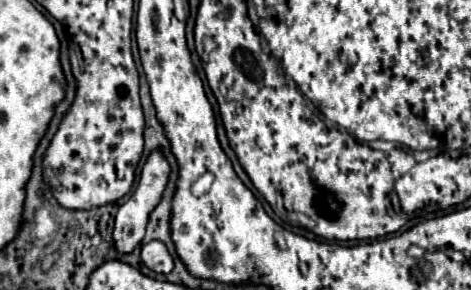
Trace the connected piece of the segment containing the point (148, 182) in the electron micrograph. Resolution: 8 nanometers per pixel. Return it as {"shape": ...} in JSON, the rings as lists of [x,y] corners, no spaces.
{"shape":[[[155,148],[149,154],[149,158],[147,158],[147,162],[143,166],[138,186],[131,195],[131,202],[125,202],[115,216],[113,242],[115,242],[117,250],[135,250],[141,244],[141,240],[145,236],[147,218],[149,218],[151,210],[159,204],[159,200],[161,200],[161,196],[163,196],[163,192],[167,188],[169,174],[171,174],[169,160],[165,158],[161,148]]]}

